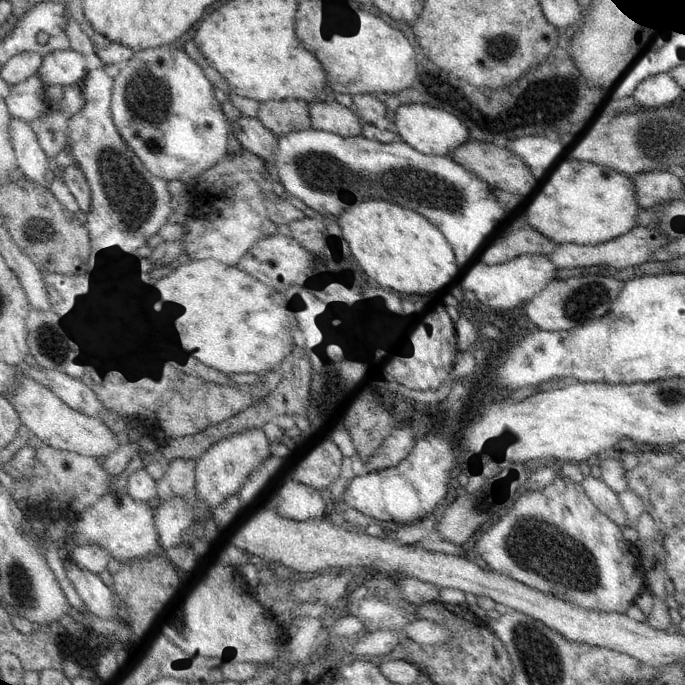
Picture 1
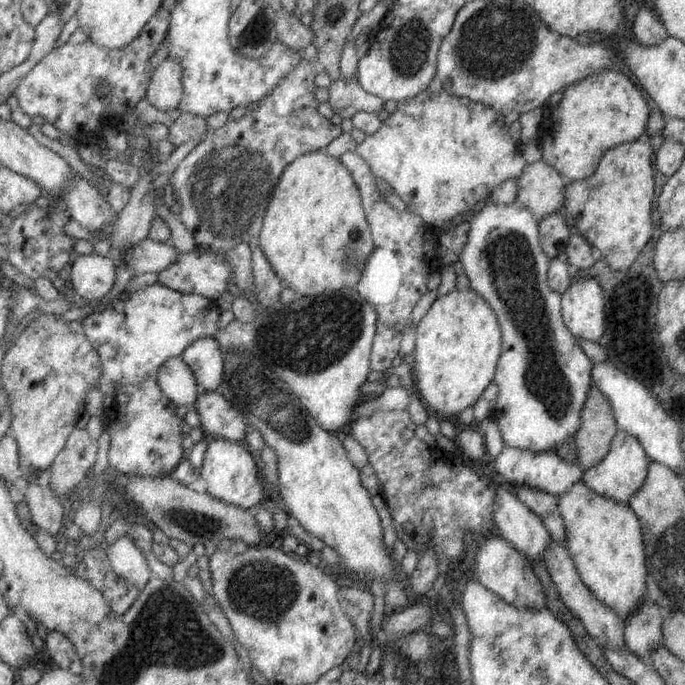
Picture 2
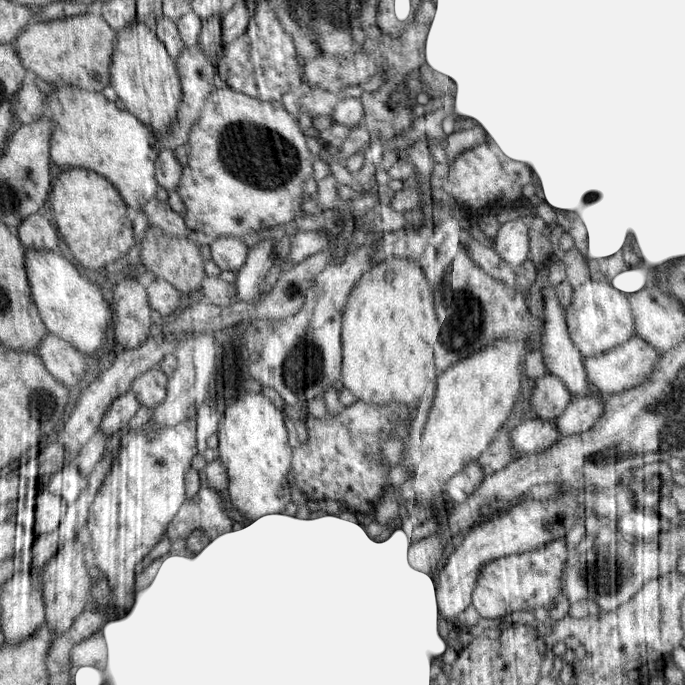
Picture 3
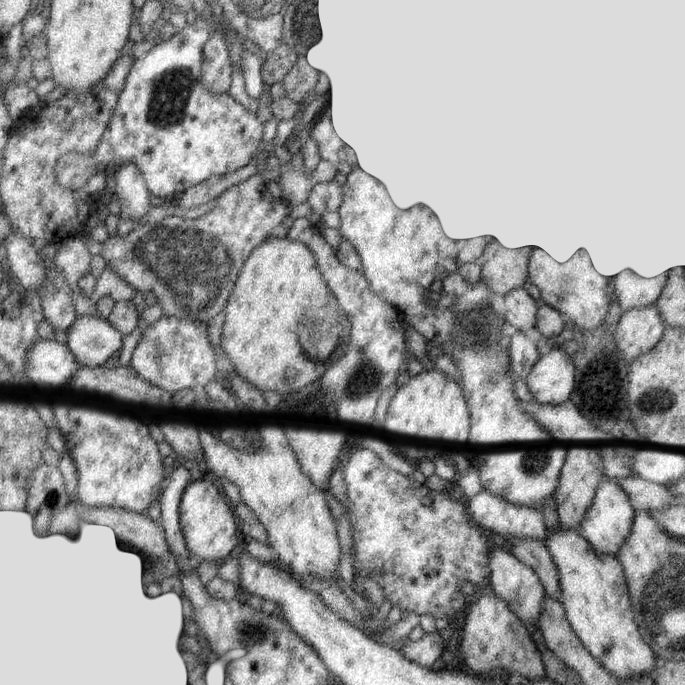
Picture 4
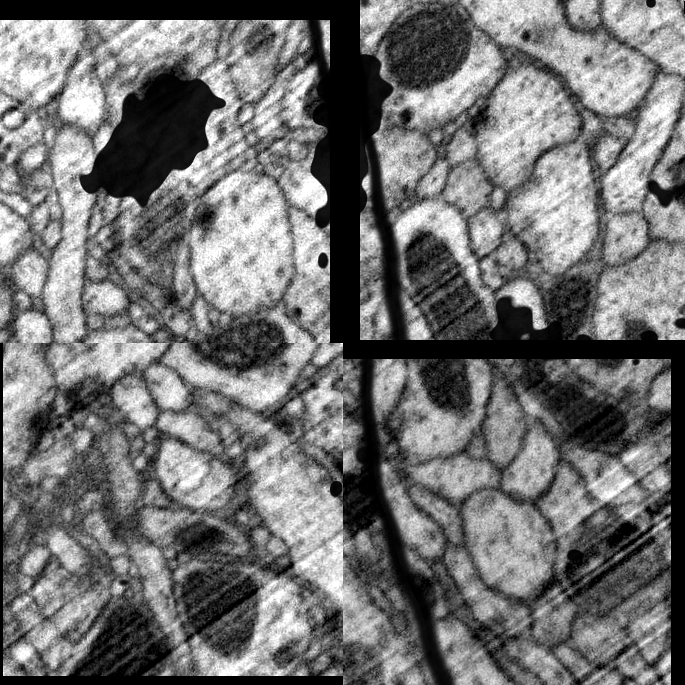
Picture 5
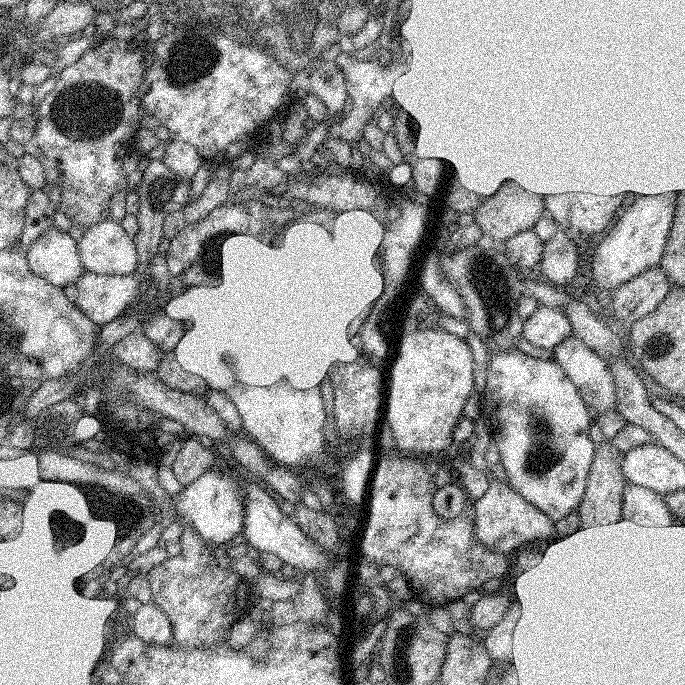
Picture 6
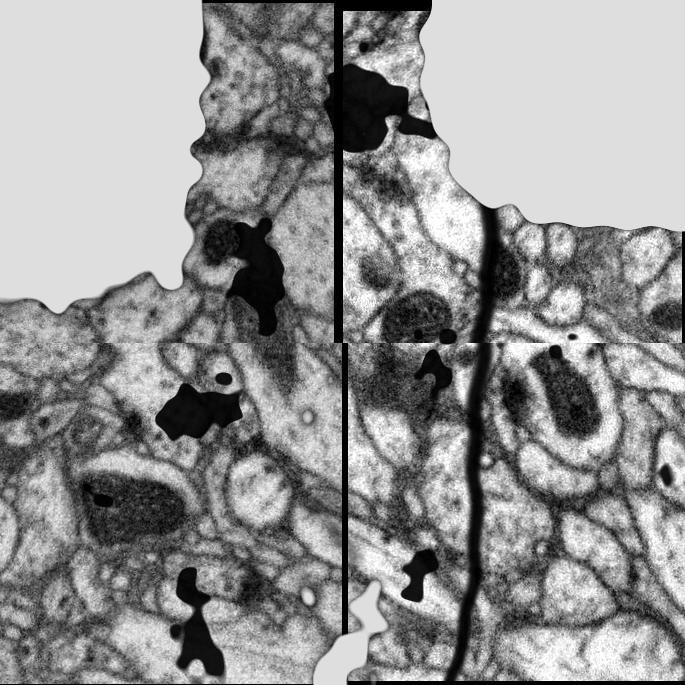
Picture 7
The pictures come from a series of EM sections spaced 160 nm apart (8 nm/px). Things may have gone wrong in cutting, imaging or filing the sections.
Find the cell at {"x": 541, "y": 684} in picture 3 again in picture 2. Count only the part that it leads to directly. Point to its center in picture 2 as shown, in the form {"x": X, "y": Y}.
{"x": 127, "y": 561}

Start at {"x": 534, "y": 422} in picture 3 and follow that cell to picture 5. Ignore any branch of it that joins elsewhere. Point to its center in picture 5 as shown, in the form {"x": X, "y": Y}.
{"x": 188, "y": 426}

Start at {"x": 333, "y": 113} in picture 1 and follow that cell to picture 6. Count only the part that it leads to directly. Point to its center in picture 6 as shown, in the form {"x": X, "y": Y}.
{"x": 523, "y": 250}

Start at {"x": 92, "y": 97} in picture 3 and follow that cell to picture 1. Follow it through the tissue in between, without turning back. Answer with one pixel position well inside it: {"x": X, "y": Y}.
{"x": 250, "y": 41}

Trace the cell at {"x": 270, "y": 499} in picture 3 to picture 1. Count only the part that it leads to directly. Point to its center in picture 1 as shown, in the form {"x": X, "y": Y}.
{"x": 396, "y": 248}

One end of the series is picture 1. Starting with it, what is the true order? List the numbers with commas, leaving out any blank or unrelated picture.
1, 5, 2, 4, 7, 6, 3

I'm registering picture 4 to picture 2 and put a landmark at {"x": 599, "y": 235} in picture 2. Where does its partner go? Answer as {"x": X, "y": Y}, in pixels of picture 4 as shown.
{"x": 565, "y": 301}

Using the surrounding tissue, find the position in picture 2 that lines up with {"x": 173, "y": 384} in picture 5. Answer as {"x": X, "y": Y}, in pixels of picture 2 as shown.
{"x": 220, "y": 376}

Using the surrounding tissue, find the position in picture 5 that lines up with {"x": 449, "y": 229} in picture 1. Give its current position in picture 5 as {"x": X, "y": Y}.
{"x": 409, "y": 385}

